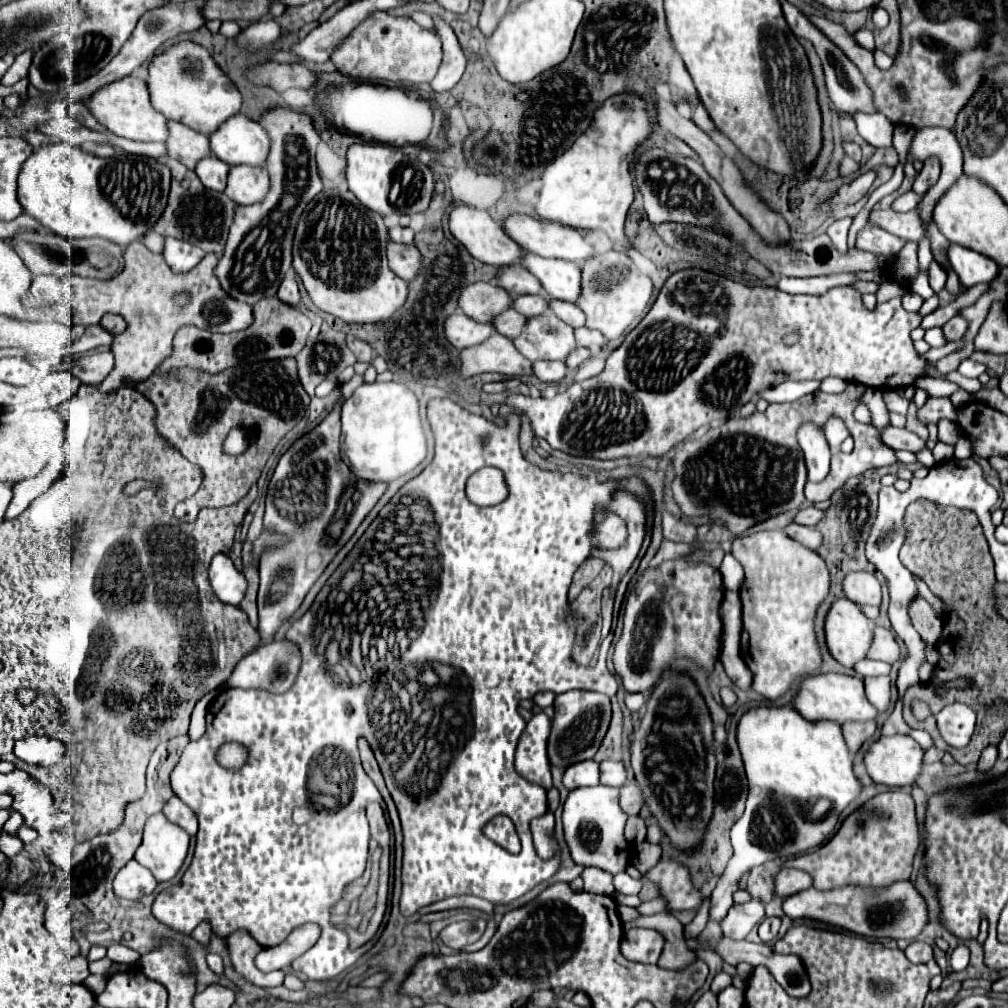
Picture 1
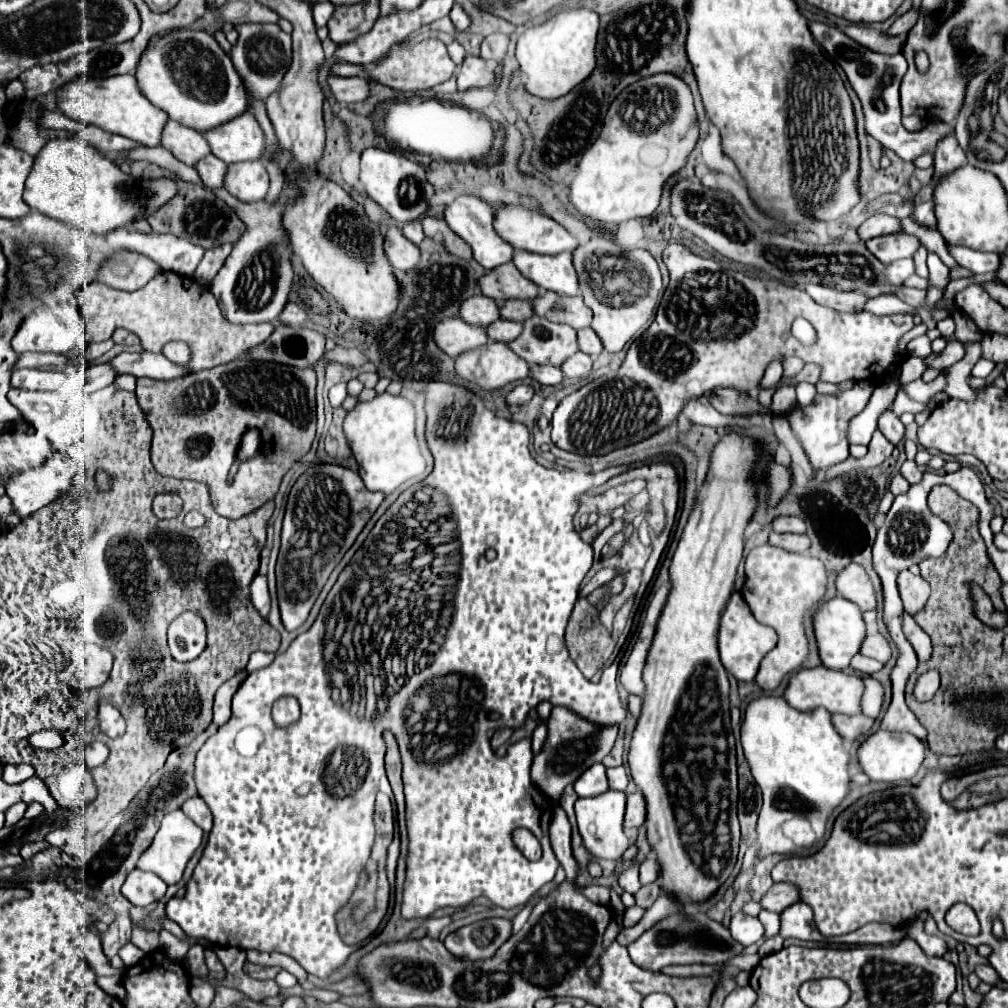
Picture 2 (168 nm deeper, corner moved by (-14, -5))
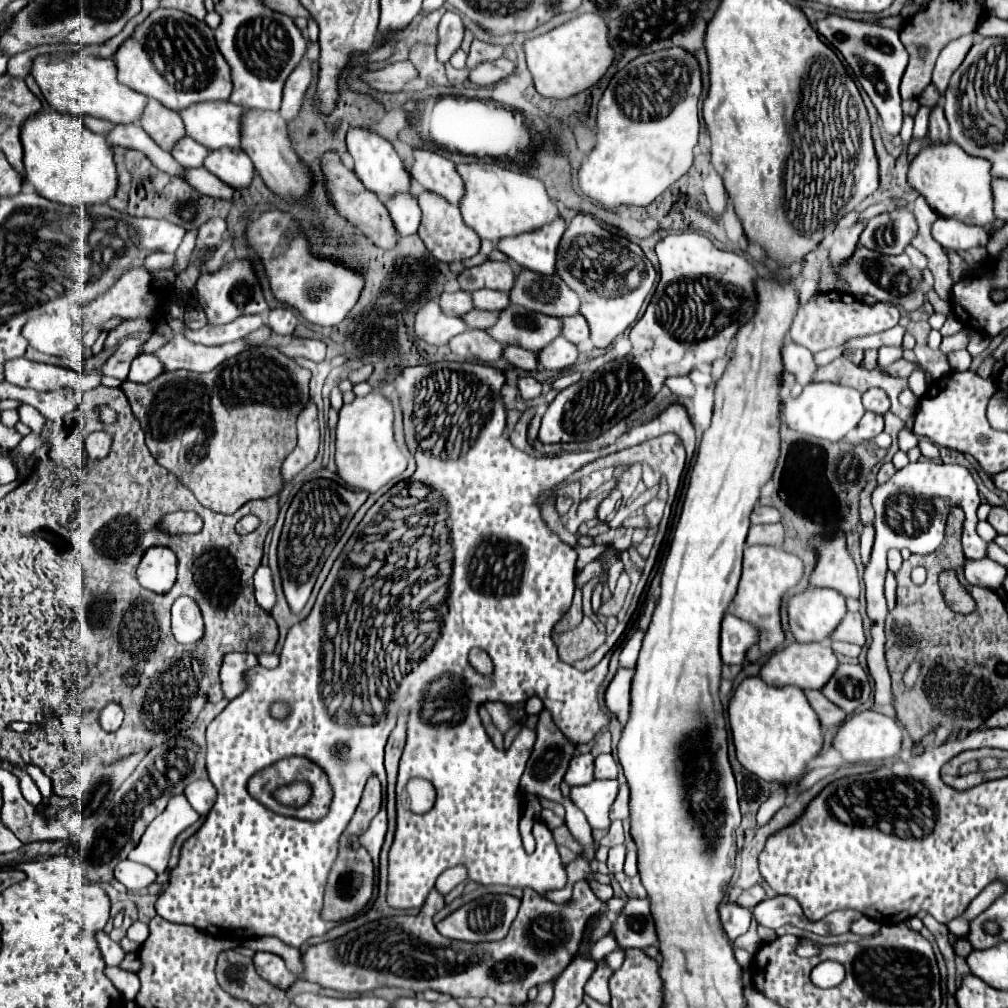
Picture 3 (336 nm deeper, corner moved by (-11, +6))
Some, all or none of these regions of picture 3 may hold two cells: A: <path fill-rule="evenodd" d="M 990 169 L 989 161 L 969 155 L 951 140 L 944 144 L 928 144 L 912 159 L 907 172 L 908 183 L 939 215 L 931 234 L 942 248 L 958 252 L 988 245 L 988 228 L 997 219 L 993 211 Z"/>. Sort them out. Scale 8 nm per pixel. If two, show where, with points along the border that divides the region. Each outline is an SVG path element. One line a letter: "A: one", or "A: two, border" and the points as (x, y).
A: two, border (939, 216), (953, 217), (967, 224), (979, 224), (987, 228)

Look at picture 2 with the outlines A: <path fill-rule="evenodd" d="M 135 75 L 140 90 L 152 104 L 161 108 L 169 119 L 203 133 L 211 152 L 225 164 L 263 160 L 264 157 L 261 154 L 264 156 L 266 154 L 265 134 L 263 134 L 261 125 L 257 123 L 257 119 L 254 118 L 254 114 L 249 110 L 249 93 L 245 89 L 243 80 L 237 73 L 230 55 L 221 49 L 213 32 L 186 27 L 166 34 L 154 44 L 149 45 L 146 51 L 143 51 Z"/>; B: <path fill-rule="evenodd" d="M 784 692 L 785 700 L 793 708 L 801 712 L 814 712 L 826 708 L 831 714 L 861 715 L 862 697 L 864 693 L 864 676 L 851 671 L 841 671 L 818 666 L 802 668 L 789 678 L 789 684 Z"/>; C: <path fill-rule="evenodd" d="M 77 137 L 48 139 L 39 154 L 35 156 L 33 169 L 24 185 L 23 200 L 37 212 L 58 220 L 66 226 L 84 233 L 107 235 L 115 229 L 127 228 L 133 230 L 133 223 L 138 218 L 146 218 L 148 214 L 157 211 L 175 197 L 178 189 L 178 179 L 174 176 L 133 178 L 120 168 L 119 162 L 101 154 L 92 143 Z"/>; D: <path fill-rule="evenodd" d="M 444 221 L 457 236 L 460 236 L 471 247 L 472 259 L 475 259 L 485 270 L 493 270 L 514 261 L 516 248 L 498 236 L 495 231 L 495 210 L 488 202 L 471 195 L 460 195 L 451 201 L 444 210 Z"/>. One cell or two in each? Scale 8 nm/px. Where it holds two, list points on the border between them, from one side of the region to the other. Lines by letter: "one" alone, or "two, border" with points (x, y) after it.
A: two, border (248, 110), (217, 127), (201, 132)
B: one
C: one
D: one

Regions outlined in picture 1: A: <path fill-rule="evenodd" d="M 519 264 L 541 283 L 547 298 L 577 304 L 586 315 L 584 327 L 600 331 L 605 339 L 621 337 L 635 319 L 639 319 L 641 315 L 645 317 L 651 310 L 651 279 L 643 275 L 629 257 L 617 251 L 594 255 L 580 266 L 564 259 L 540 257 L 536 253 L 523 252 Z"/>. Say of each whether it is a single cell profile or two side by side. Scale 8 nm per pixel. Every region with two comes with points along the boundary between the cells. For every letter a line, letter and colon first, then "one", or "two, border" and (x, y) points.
A: two, border (580, 266), (579, 293), (576, 303)

